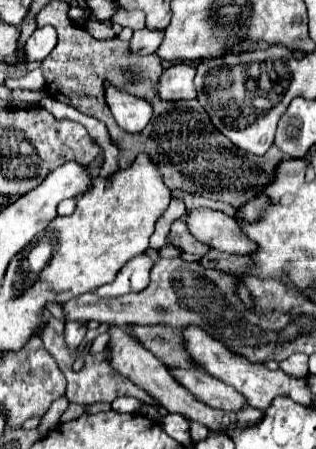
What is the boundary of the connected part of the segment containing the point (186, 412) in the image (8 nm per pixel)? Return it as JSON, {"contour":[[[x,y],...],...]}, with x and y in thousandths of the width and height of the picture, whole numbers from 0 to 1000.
{"contour":[[[351,728],[345,742],[351,742],[351,764],[345,764],[345,773],[351,773],[351,782],[358,782],[358,786],[351,786],[351,813],[358,813],[377,831],[389,831],[389,835],[402,835],[408,844],[421,844],[427,857],[440,857],[440,862],[453,862],[459,871],[472,871],[472,880],[484,880],[535,920],[566,920],[566,924],[579,924],[579,929],[598,933],[598,938],[623,938],[623,942],[661,951],[668,960],[699,960],[699,951],[788,951],[788,942],[813,942],[813,933],[826,933],[832,915],[801,911],[801,906],[775,906],[775,911],[756,915],[756,920],[731,920],[731,915],[674,911],[674,906],[636,898],[630,889],[617,889],[598,871],[585,871],[585,862],[573,862],[573,857],[547,844],[547,835],[535,831],[535,822],[528,822],[478,782],[465,782],[446,764],[408,755],[408,746],[396,742],[396,728]]]}

